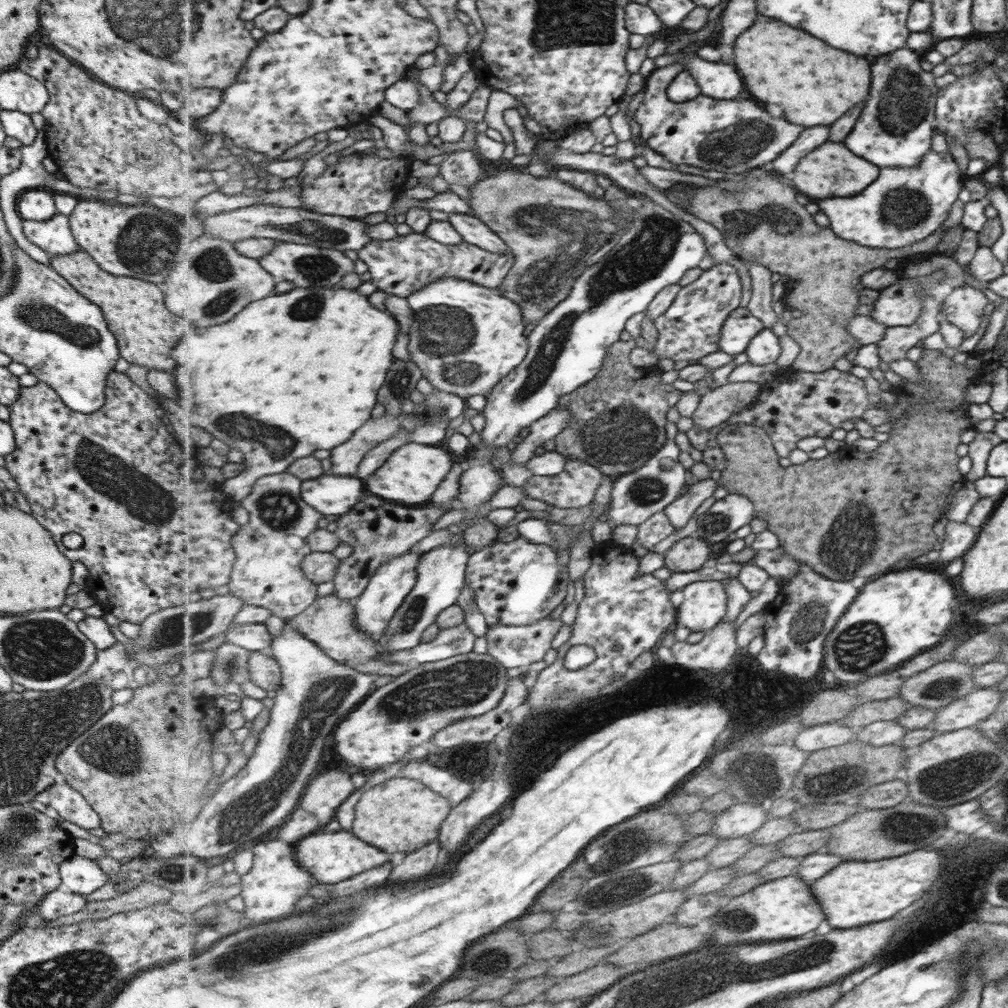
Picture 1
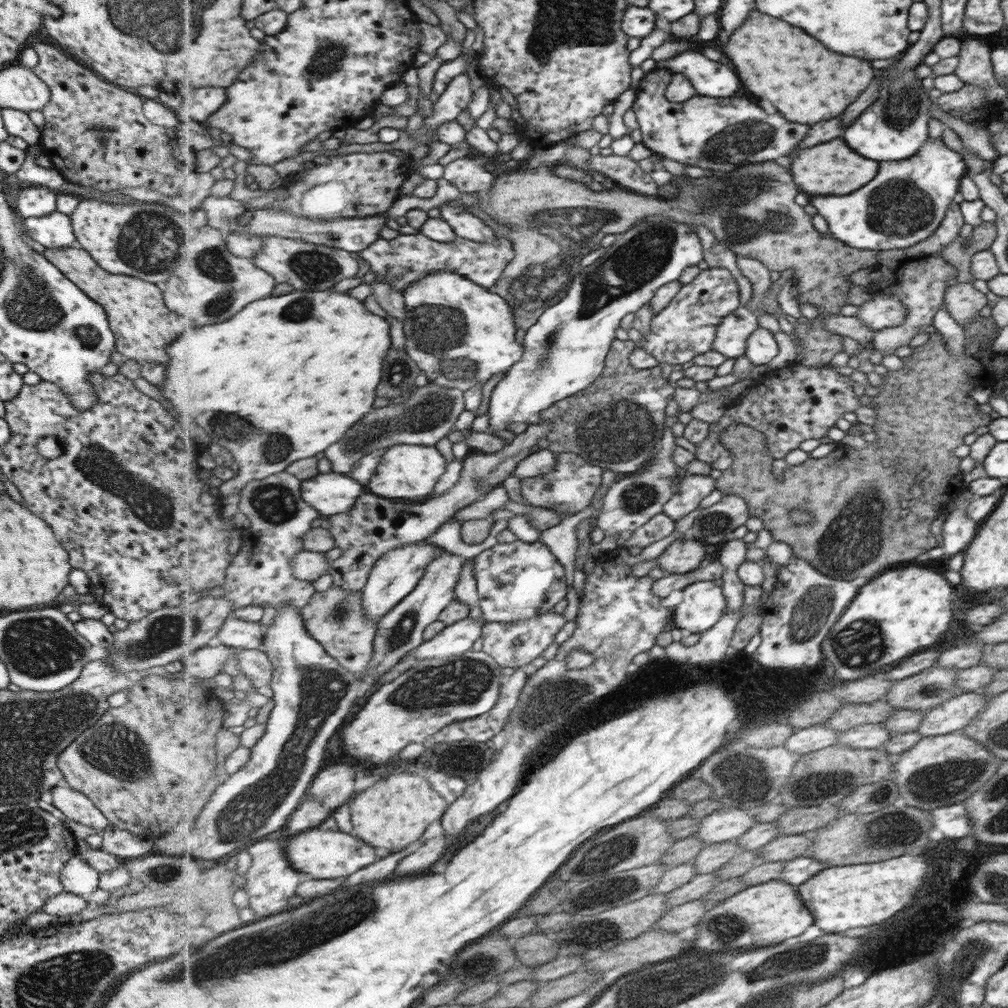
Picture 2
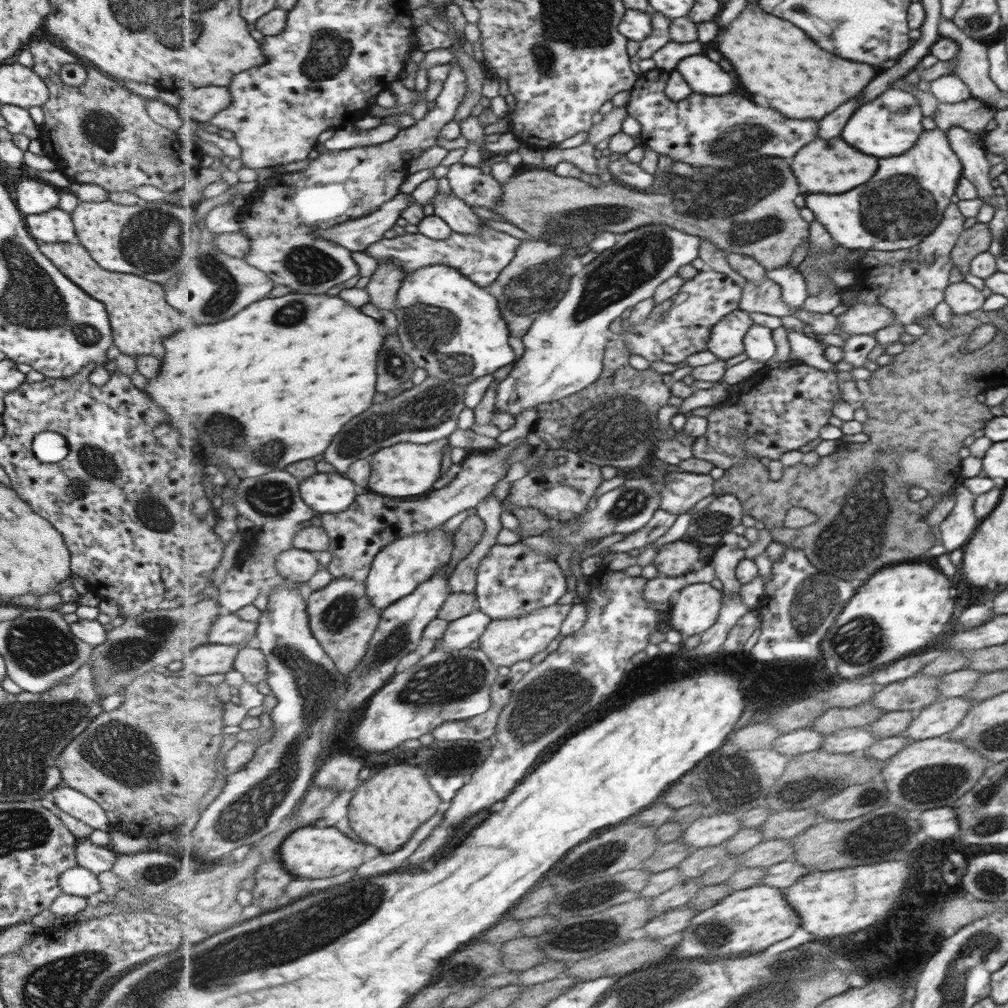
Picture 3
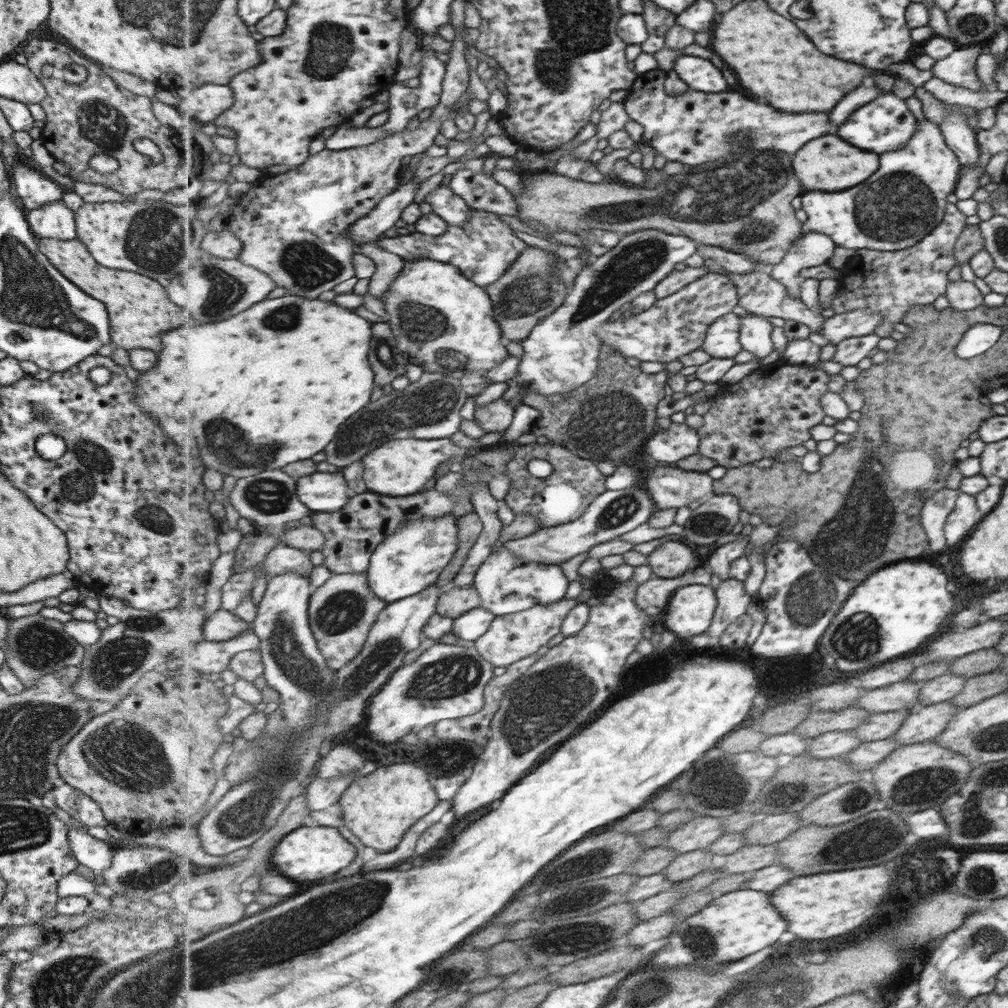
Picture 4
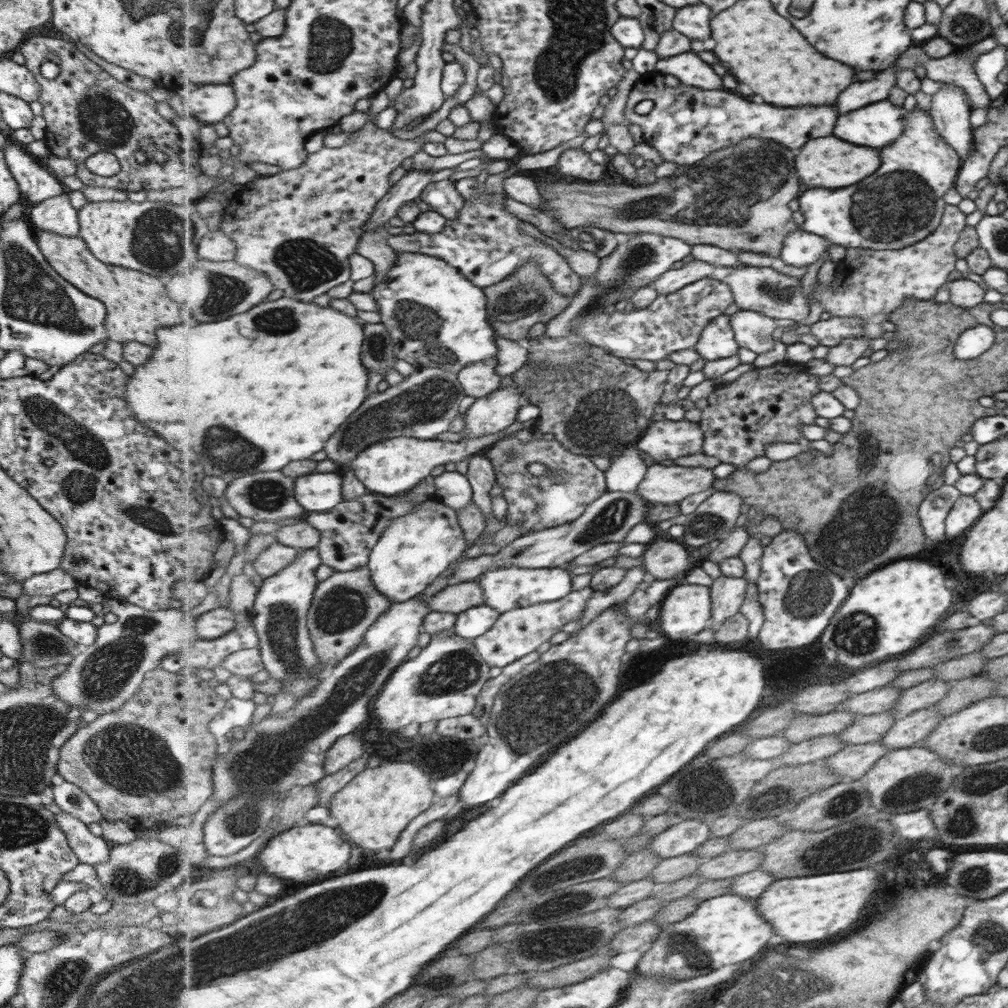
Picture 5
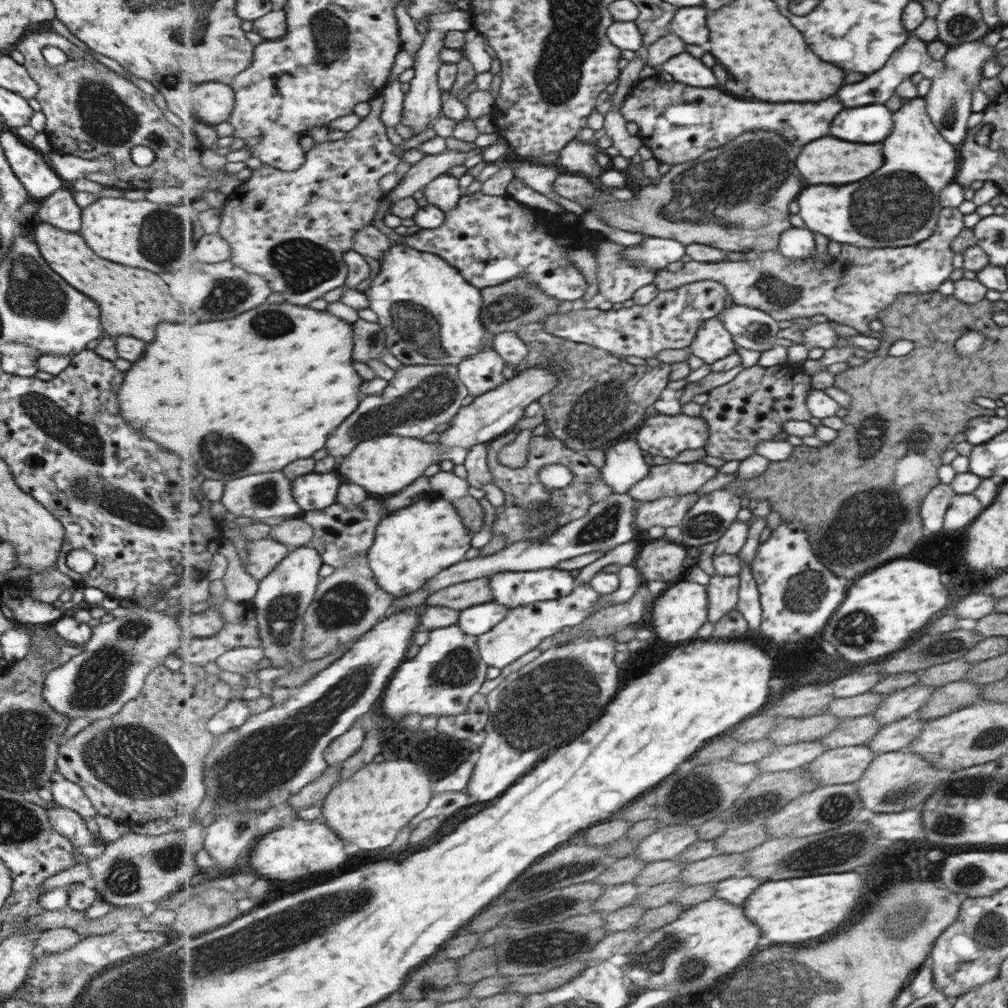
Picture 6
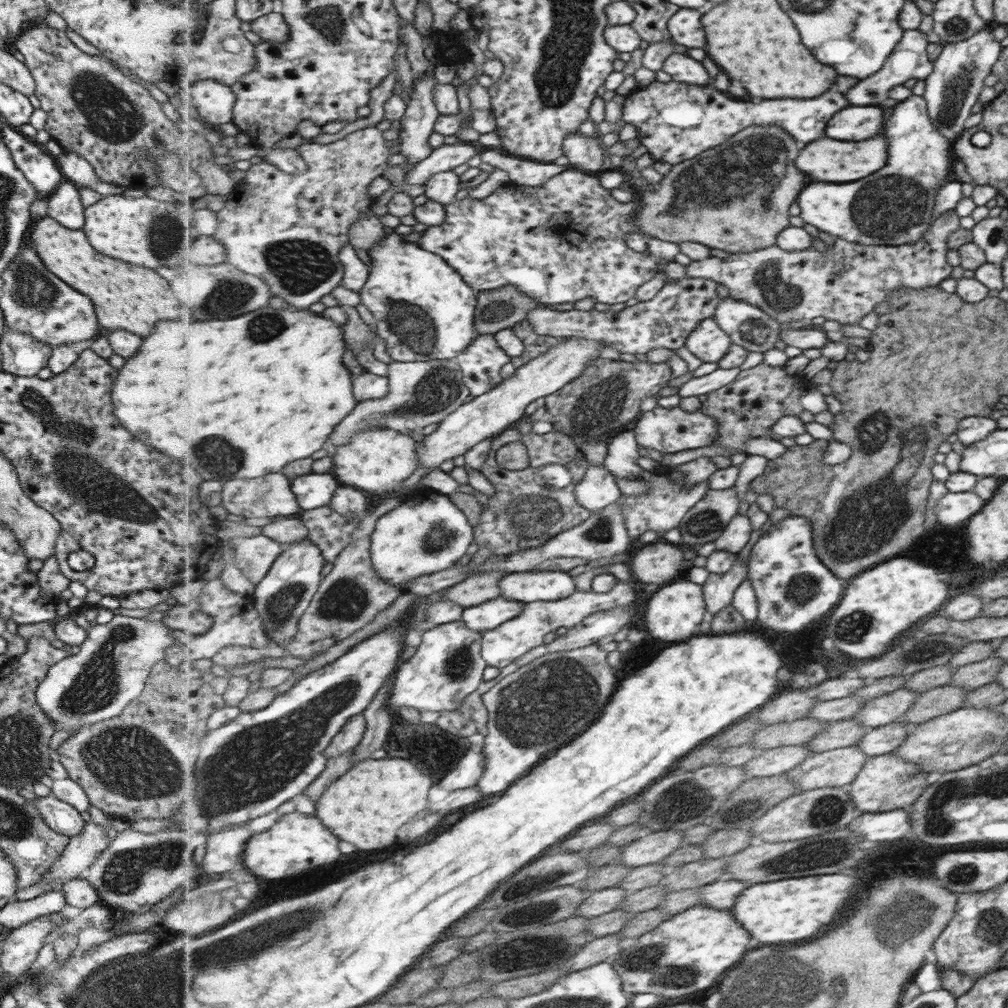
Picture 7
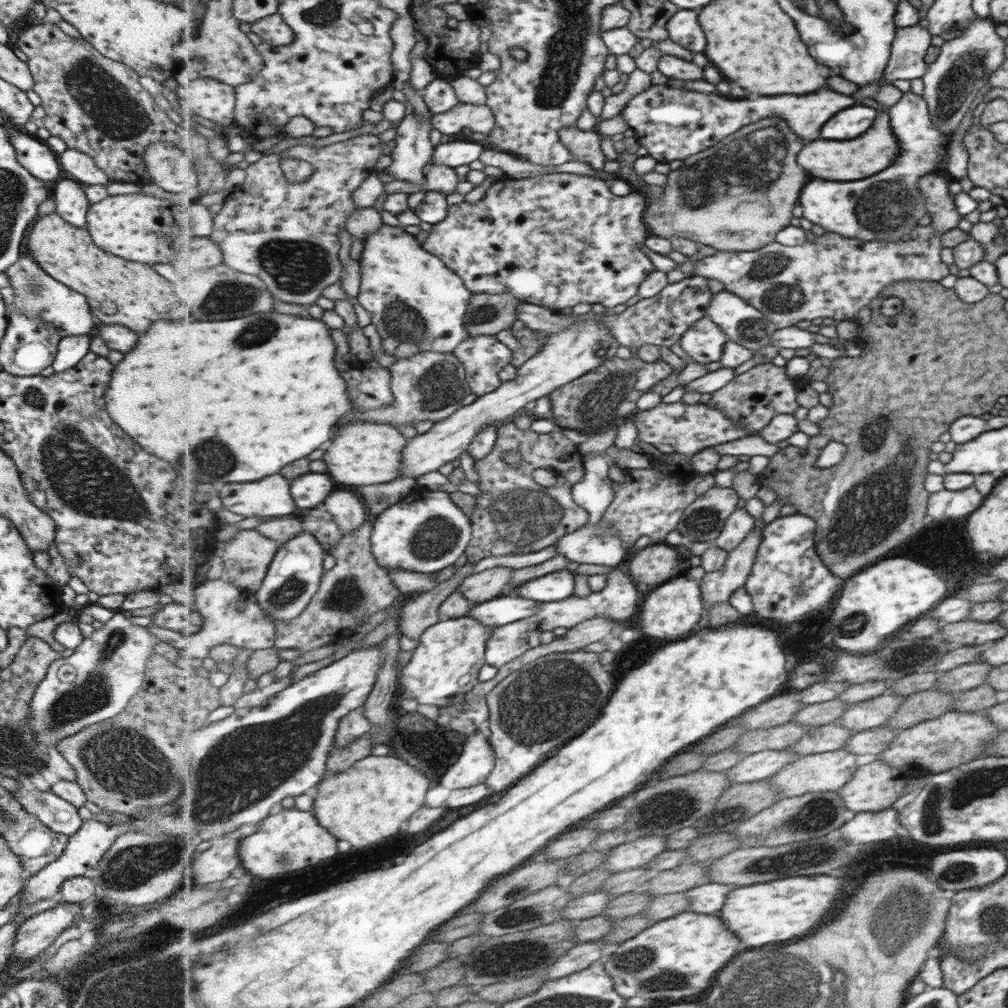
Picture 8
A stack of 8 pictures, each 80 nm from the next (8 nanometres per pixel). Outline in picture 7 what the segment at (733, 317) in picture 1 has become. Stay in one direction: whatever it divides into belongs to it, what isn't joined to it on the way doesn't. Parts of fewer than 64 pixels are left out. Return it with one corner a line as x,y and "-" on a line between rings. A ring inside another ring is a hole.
713,318
698,323
698,327
691,332
686,347
702,362
718,363
729,354
733,343
730,333
725,332

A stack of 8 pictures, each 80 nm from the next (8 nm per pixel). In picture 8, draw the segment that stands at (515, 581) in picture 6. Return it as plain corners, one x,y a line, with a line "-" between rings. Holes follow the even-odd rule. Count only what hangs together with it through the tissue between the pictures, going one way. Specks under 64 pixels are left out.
559,570
523,583
521,587
517,587
516,596
539,602
565,600
576,594
575,578
576,574
571,570

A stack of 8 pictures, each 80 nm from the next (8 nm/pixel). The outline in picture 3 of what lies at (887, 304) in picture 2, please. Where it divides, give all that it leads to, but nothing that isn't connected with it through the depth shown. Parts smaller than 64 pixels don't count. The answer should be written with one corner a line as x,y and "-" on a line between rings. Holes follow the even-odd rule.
854,303
838,316
841,337
874,334
894,322
894,312
881,304

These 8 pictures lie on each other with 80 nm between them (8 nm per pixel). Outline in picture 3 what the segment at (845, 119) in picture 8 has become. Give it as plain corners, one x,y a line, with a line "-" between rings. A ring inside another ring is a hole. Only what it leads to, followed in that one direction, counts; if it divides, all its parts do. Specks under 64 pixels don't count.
887,89
875,100
861,106
863,112
853,112
843,130
843,138
859,152
867,152
869,156
887,158
902,155
915,146
921,136
921,112
917,108
915,96
903,90

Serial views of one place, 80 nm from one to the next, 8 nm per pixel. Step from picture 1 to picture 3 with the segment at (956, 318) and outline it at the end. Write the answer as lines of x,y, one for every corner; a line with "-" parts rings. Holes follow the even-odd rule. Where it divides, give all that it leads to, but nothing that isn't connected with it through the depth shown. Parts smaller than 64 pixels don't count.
960,279
952,282
943,295
953,316
980,310
984,299
980,290

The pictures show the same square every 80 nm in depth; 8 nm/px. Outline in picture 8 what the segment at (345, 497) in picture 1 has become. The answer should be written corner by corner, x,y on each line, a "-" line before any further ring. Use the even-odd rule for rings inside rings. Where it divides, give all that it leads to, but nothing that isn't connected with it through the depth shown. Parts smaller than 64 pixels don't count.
303,474
291,484
293,498
299,508
317,508
335,490
329,474

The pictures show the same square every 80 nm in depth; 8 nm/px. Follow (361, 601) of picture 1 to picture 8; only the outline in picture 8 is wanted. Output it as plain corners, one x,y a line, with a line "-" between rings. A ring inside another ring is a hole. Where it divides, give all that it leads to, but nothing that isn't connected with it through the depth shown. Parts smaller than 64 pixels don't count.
415,486
409,496
375,518
372,552
381,568
434,574
453,566
470,546
474,529
470,516
444,491

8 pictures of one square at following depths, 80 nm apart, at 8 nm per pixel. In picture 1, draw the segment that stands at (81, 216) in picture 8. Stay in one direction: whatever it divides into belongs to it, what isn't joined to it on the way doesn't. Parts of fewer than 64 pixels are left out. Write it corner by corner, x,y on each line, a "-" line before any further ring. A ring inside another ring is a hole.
55,213
50,219
42,221
22,220
22,232
29,242
44,250
49,257
69,254
80,250
72,237
68,225
68,217
65,215

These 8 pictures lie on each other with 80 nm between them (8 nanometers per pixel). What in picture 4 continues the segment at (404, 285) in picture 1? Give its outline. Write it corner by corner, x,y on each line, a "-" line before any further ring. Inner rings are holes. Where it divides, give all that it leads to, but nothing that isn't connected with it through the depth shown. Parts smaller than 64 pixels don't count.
473,209
473,216
463,226
448,225
443,236
431,236
416,231
407,235
385,236
378,243
382,249
402,256
405,262
433,259
452,264
475,281
475,284
484,288
497,283
505,276
516,260
530,247
515,234
507,222
499,218
499,215
477,209

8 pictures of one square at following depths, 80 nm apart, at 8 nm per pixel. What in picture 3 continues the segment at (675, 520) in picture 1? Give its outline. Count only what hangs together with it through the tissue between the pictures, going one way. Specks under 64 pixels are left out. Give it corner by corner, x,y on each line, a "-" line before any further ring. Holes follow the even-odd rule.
665,472
664,483
660,488
661,509
673,514
687,512
697,502
714,494
716,481
708,474

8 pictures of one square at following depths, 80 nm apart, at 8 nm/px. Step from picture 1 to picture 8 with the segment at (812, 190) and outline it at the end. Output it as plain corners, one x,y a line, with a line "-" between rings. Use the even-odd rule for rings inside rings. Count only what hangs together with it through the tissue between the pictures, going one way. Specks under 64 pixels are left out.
884,111
875,116
873,127
871,126
859,136
859,140
819,140
819,142
815,140
811,142
799,154
799,164
803,164
803,168
807,168
813,176
819,176
825,180
849,182
849,180
861,180
861,178
867,178
867,176
873,176
885,170
895,158
897,158
897,138
891,134
889,117

